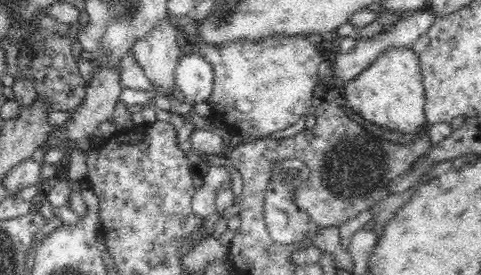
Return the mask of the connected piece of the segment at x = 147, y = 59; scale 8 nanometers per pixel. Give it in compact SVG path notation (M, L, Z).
M172 16L163 18L159 22L159 26L155 26L147 36L143 36L141 40L137 40L134 44L134 57L137 64L141 66L145 76L149 78L154 90L159 95L171 95L175 93L176 82L174 81L174 74L179 59L184 55L186 49L182 45L181 29L175 25L175 20Z

